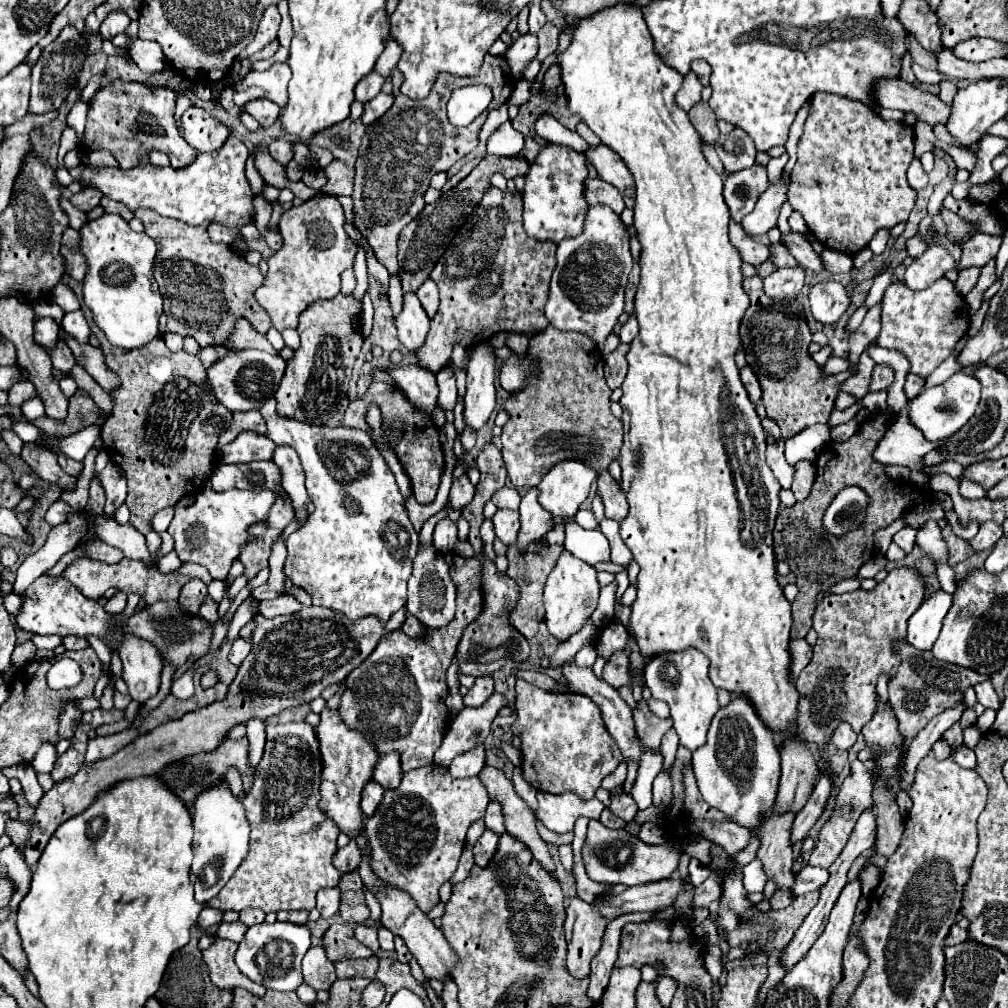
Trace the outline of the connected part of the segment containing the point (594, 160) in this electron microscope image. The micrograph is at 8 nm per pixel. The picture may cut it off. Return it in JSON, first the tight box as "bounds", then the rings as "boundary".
{"bounds":[586,144,634,208],"boundary":[[[604,144],[588,146],[586,158],[598,170],[598,176],[604,182],[610,182],[612,186],[616,186],[622,192],[626,206],[632,208],[634,206],[634,180],[632,180],[632,174],[628,172],[626,164],[622,162],[622,158],[616,152],[612,152],[610,148],[606,148]]]}

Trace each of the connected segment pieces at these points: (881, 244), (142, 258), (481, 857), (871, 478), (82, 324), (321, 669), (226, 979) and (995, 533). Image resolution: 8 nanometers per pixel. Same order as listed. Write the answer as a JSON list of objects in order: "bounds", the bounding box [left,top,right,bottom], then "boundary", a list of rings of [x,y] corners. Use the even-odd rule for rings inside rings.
[{"bounds":[868,230,890,254],"boundary":[[[880,230],[868,244],[868,248],[874,252],[874,254],[882,254],[886,250],[886,244],[890,240],[890,230]]]},{"bounds":[78,214,162,350],"boundary":[[[104,214],[90,220],[78,232],[80,252],[88,266],[82,282],[82,300],[92,310],[96,326],[112,346],[132,350],[148,344],[158,336],[158,320],[162,314],[162,296],[152,274],[156,256],[154,240],[146,232],[134,232],[118,214]]]},{"bounds":[472,830,498,866],"boundary":[[[486,830],[478,838],[478,842],[474,844],[474,848],[472,848],[474,850],[474,862],[478,866],[486,866],[490,862],[490,858],[494,856],[494,852],[496,852],[496,844],[498,844],[498,834]]]},{"bounds":[774,414,922,638],"boundary":[[[876,414],[868,422],[864,422],[850,440],[846,440],[842,444],[828,442],[816,458],[818,474],[816,474],[816,482],[812,486],[810,496],[804,502],[798,502],[792,508],[782,510],[776,518],[776,528],[774,528],[776,558],[786,560],[790,564],[790,570],[798,572],[796,584],[798,584],[800,592],[798,592],[796,600],[792,602],[792,618],[794,618],[792,638],[804,638],[806,632],[810,630],[818,594],[828,592],[840,580],[854,578],[858,568],[864,562],[874,558],[874,554],[876,554],[874,532],[890,526],[902,512],[906,512],[916,502],[916,496],[918,496],[918,500],[922,498],[916,490],[910,488],[910,484],[888,478],[884,474],[884,466],[874,462],[874,458],[872,458],[876,444],[880,442],[886,428],[894,420],[896,420],[894,416]],[[846,486],[860,486],[862,490],[866,490],[866,494],[870,496],[870,508],[868,508],[868,516],[866,516],[864,524],[858,530],[848,532],[842,538],[836,538],[824,530],[822,516],[824,516],[826,508],[830,506],[830,502],[834,500],[834,496]]]},{"bounds":[62,310,90,344],"boundary":[[[74,310],[74,312],[68,312],[64,314],[62,318],[62,330],[68,332],[78,344],[88,344],[90,342],[90,328],[84,320],[84,314],[82,310]]]},{"bounds":[24,606,384,868],"boundary":[[[316,606],[276,618],[264,618],[258,614],[254,616],[254,624],[252,652],[238,668],[238,674],[224,700],[212,702],[200,710],[184,714],[178,720],[140,734],[134,742],[118,750],[116,756],[108,756],[106,760],[98,760],[94,764],[84,764],[76,776],[56,782],[48,792],[44,792],[40,804],[36,806],[32,832],[24,848],[26,864],[30,864],[30,868],[36,866],[56,828],[72,816],[84,812],[104,788],[120,780],[158,774],[166,764],[174,764],[174,760],[210,752],[222,744],[222,738],[226,738],[234,726],[246,724],[252,718],[268,720],[282,710],[308,704],[310,700],[318,698],[324,688],[340,684],[358,664],[362,664],[362,660],[370,656],[384,634],[382,624],[372,616],[350,620],[342,614],[332,614],[330,610]]]},{"bounds":[204,940,266,998],"boundary":[[[214,940],[214,944],[204,950],[204,960],[210,970],[210,978],[218,988],[246,988],[254,996],[262,998],[266,994],[266,988],[252,982],[248,976],[242,976],[240,968],[234,964],[234,952],[238,944],[232,940]]]},{"bounds":[970,522,1002,550],"boundary":[[[984,522],[980,526],[978,536],[974,536],[974,540],[970,540],[970,544],[974,550],[984,550],[984,548],[994,546],[1000,538],[1002,538],[1002,528],[996,522]]]}]

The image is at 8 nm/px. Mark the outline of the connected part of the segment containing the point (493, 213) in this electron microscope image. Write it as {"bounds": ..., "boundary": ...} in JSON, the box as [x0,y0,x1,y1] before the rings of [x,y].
{"bounds":[414,188,556,374],"boundary":[[[490,188],[480,200],[476,212],[458,230],[452,244],[446,248],[446,252],[440,256],[438,264],[430,272],[430,278],[440,288],[440,308],[430,322],[430,332],[426,336],[426,342],[422,344],[422,348],[418,348],[418,352],[414,352],[418,358],[418,366],[436,374],[448,364],[452,356],[452,348],[456,344],[470,348],[470,346],[486,342],[486,338],[494,336],[500,330],[526,334],[528,338],[546,330],[548,320],[544,316],[544,304],[548,298],[550,274],[556,264],[554,254],[556,254],[554,242],[540,242],[526,236],[522,228],[520,192],[510,194],[498,188]]]}

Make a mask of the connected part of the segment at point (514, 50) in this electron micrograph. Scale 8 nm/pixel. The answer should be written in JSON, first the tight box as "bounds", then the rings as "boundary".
{"bounds":[504,34,538,80],"boundary":[[[522,34],[518,36],[518,40],[514,40],[508,46],[508,52],[504,58],[516,80],[522,80],[522,72],[534,60],[536,52],[538,52],[538,40],[534,34]]]}

